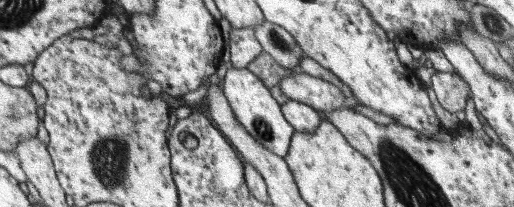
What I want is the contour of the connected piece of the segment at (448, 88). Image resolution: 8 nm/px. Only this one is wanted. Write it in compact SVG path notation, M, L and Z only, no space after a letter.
M455 70L454 72L435 71L431 84L439 104L450 113L466 110L468 97L473 98L469 82Z

